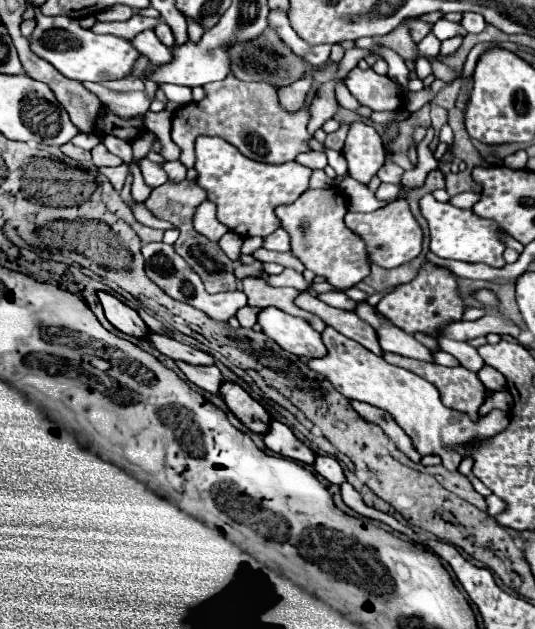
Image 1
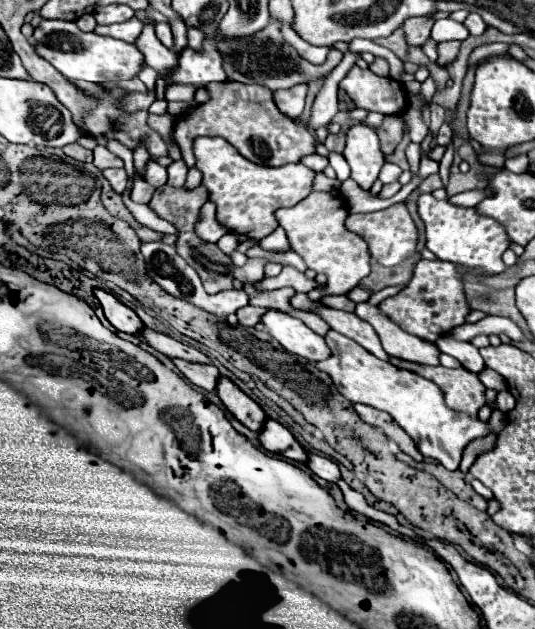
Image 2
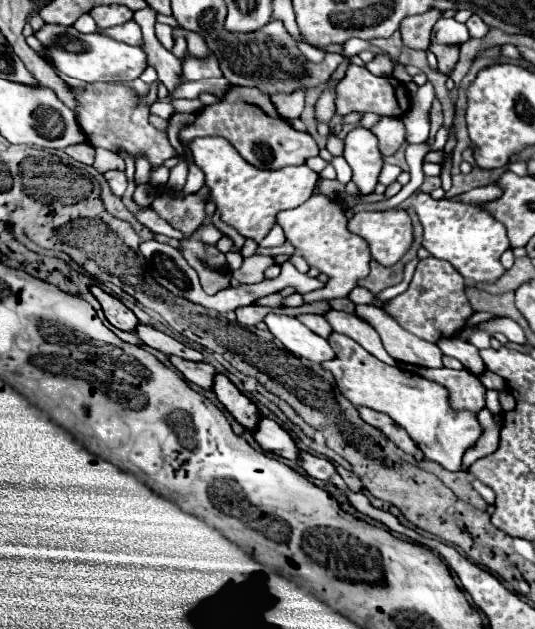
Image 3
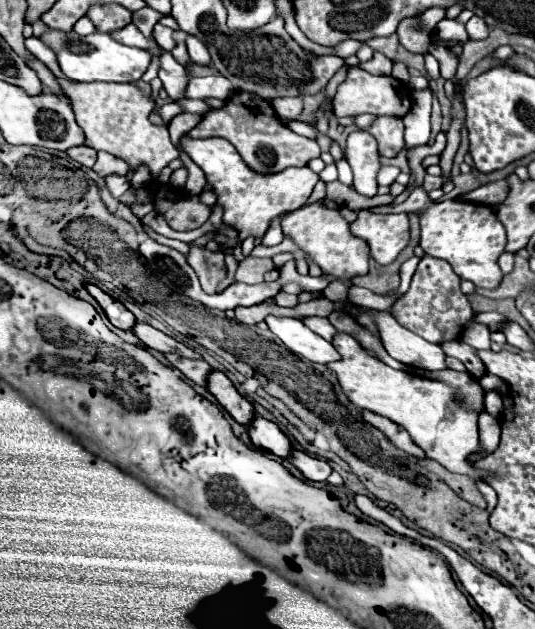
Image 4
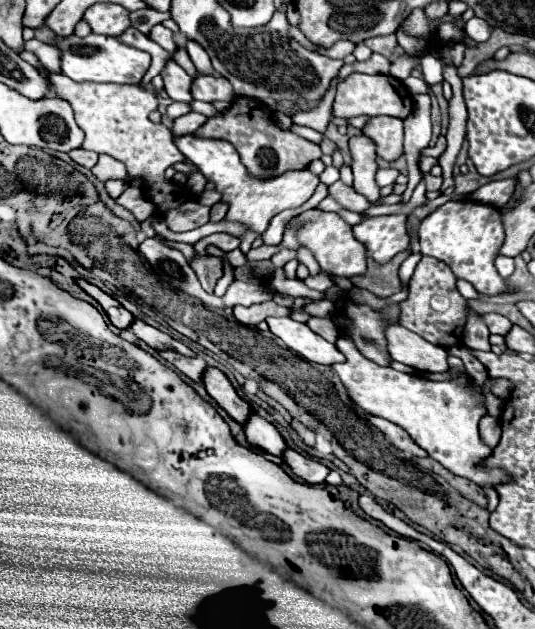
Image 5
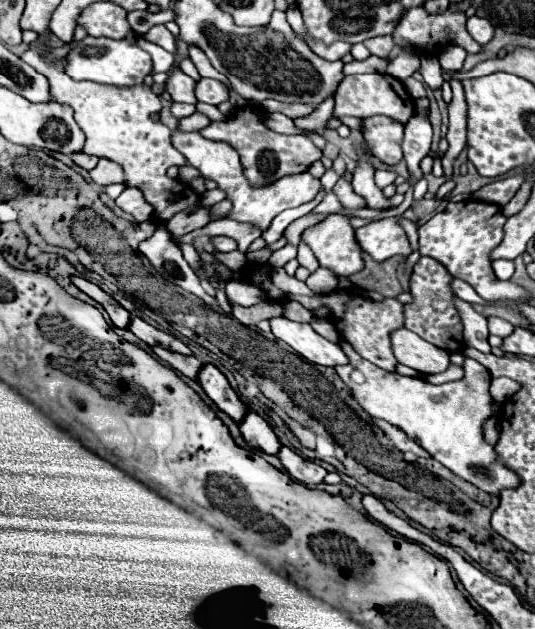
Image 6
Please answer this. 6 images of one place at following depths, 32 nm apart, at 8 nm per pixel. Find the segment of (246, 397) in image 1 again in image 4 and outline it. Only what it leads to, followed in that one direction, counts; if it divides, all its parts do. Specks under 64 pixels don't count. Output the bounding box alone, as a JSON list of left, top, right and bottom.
[208,372,256,426]

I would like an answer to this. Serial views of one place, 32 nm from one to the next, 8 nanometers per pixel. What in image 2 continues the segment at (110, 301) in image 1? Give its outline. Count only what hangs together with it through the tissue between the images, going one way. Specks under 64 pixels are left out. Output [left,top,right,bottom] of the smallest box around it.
[94,290,144,334]

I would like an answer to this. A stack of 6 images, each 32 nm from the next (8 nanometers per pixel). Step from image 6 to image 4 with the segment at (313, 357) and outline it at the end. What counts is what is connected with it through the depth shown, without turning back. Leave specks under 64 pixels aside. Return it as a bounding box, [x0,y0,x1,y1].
[266,316,334,364]

